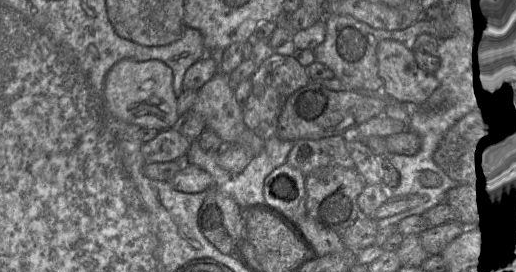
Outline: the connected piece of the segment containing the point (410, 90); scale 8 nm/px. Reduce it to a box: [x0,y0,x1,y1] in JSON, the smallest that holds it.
[377,39,440,106]

